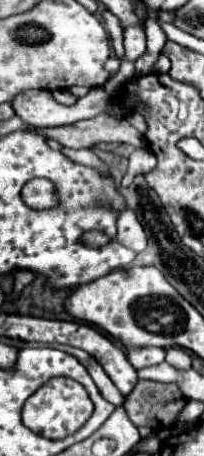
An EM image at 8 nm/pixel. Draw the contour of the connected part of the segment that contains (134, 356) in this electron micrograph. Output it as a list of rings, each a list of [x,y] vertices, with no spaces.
[[[145,347],[145,349],[129,349],[127,351],[127,359],[135,365],[141,365],[141,367],[161,363],[163,357],[165,357],[165,351],[159,347]]]

